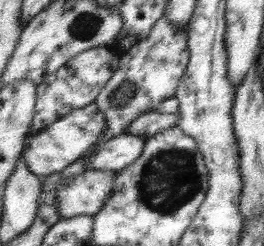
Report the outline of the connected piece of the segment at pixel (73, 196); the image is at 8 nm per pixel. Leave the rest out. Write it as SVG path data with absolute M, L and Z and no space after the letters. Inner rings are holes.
M89 170L59 191L62 218L95 216L111 197L115 170Z

